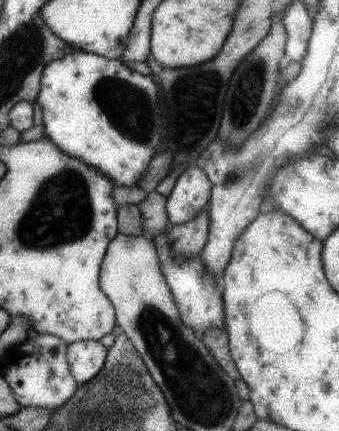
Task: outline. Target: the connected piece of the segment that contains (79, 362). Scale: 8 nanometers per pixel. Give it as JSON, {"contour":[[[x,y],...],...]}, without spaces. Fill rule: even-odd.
{"contour":[[[80,340],[68,344],[68,361],[78,385],[87,384],[107,361],[107,349],[99,340]]]}

